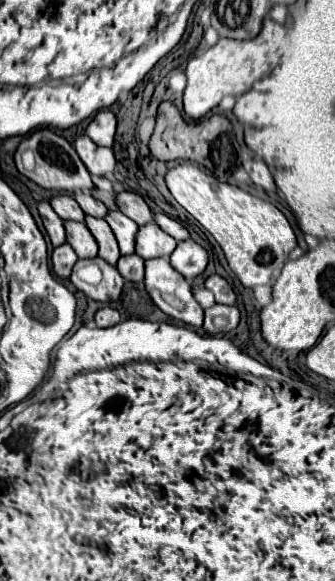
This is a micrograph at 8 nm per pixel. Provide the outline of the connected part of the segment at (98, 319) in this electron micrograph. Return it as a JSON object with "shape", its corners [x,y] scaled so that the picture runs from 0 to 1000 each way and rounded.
{"shape":[[[313,528],[313,532],[296,532],[296,535],[284,539],[284,559],[290,559],[290,563],[337,563],[337,559],[349,559],[355,552],[361,552],[361,542],[355,542],[343,532]]]}

